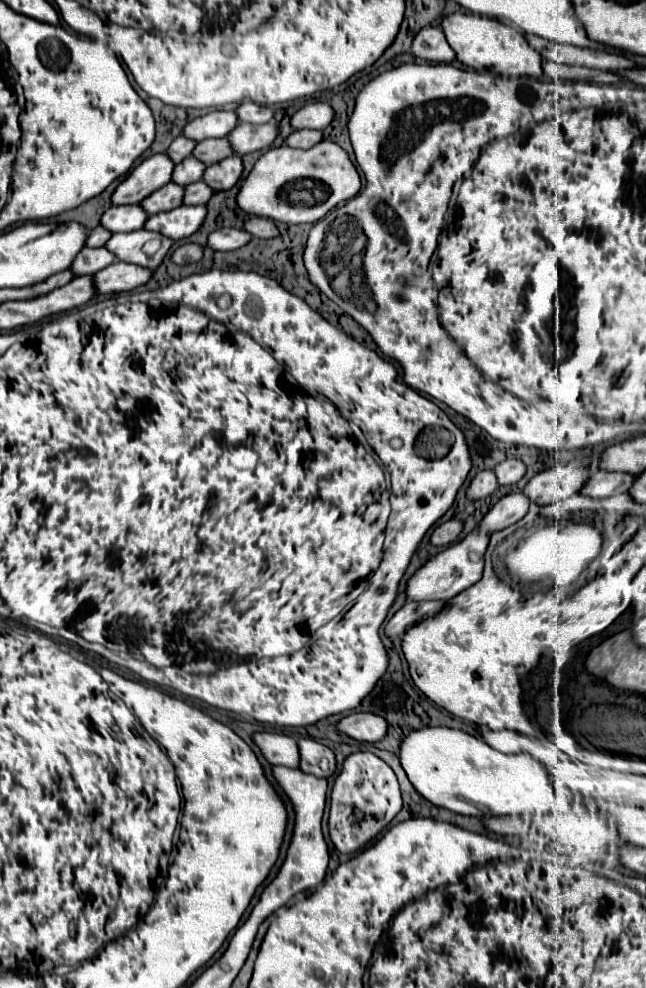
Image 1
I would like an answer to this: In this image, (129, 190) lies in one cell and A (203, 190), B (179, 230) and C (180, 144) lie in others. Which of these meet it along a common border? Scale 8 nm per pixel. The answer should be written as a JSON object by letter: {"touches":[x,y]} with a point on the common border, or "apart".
{"A":"apart","B":"apart","C":{"touches":[170,158]}}

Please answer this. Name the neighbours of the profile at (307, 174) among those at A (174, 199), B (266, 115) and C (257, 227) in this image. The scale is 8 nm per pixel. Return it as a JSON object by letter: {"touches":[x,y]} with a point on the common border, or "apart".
{"A":"apart","B":"apart","C":{"touches":[263,217]}}

